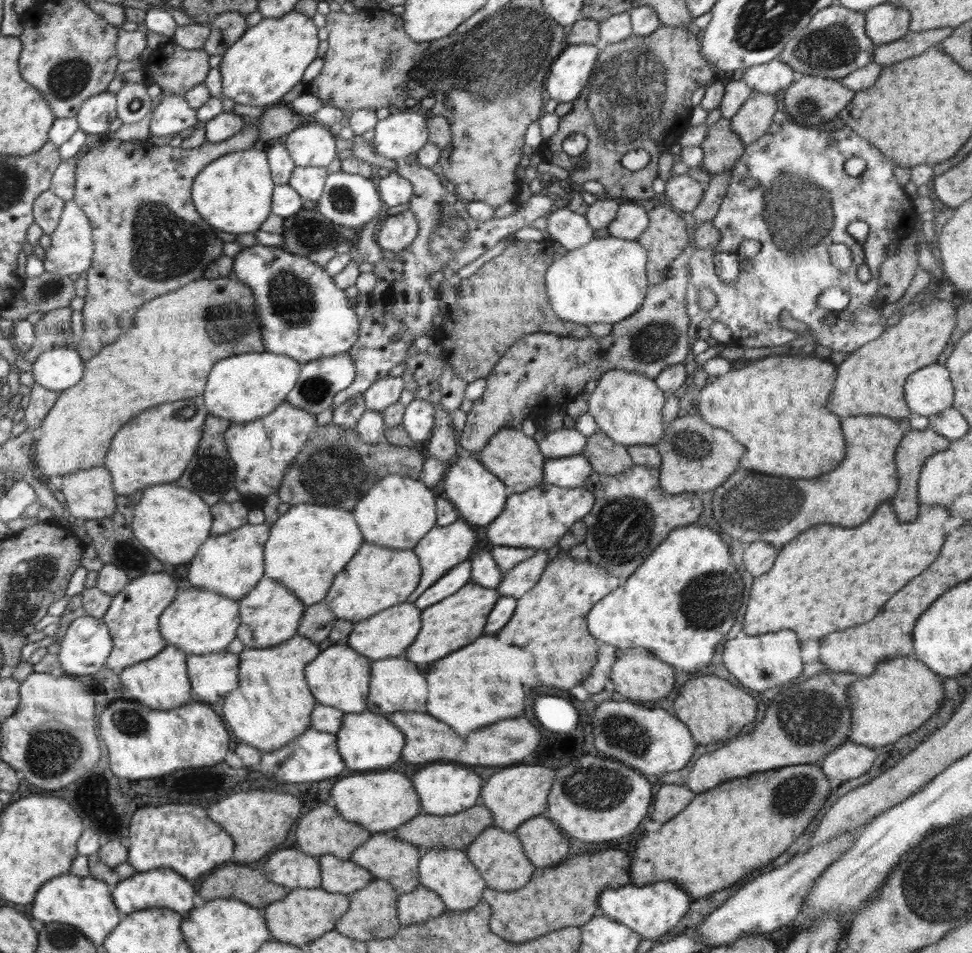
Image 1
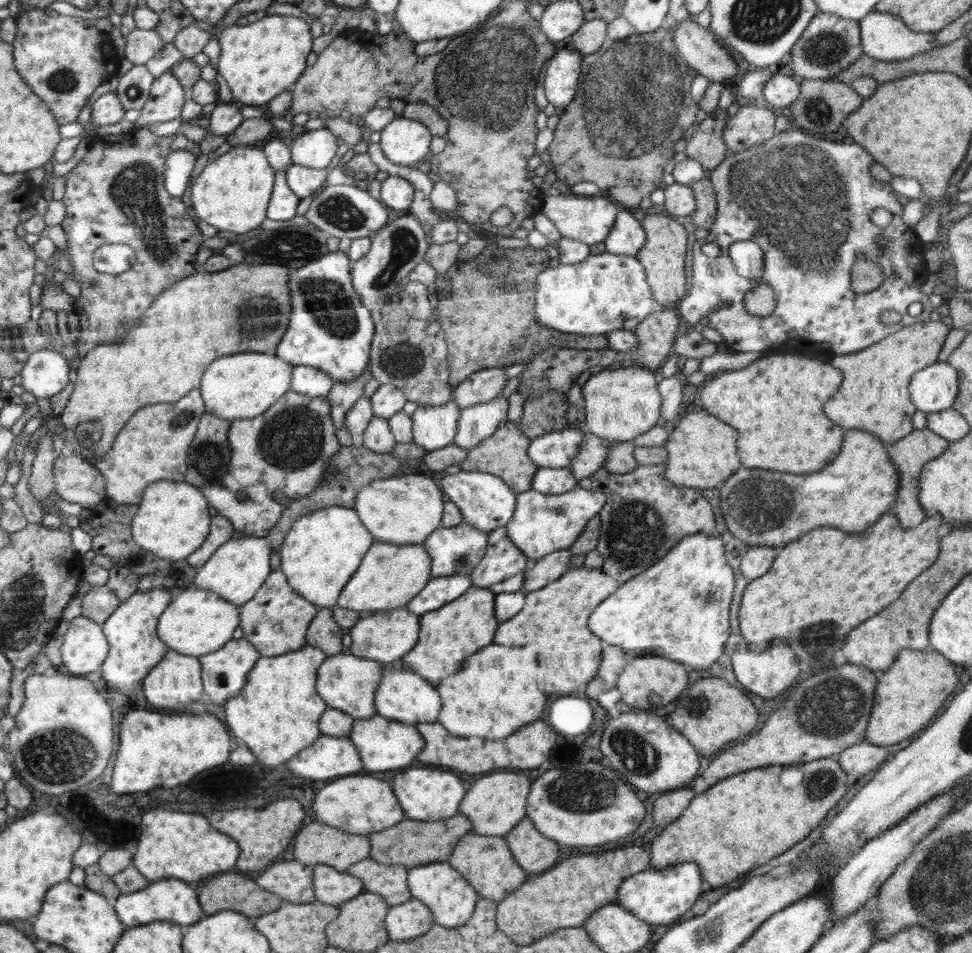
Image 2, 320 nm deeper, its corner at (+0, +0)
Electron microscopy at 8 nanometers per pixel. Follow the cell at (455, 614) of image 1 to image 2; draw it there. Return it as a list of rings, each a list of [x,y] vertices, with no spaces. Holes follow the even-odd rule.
[[[471,587],[460,598],[456,598],[456,602],[424,614],[420,618],[420,638],[416,646],[402,658],[410,666],[408,670],[420,674],[422,678],[430,680],[432,686],[436,686],[442,682],[442,678],[456,674],[464,658],[492,644],[498,626],[494,618],[494,596],[490,590]]]

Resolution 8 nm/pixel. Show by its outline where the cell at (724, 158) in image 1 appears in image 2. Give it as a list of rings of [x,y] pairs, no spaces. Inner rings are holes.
[[[716,108],[707,118],[689,132],[685,153],[687,158],[700,162],[705,170],[714,171],[728,156],[728,148],[723,140],[723,130],[729,114]]]

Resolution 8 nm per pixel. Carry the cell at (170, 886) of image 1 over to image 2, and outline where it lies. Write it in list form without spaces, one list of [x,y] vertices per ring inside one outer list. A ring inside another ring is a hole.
[[[172,877],[168,880],[160,879],[160,882],[152,882],[145,889],[120,895],[115,902],[115,907],[126,928],[136,928],[143,924],[162,920],[189,927],[200,921],[200,916],[202,916],[203,910],[200,910],[198,899],[196,898],[196,890],[192,890],[186,882],[174,880]]]

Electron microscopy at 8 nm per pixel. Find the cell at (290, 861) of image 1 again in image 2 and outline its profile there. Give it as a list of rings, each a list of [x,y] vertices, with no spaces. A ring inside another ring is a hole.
[[[297,860],[277,862],[269,866],[255,881],[264,890],[280,895],[294,904],[315,901],[314,868]]]

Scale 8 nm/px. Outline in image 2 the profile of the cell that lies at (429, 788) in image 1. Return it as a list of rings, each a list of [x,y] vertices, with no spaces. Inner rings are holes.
[[[412,768],[406,770],[404,774],[398,774],[392,780],[394,794],[406,814],[406,818],[412,820],[442,820],[450,818],[458,812],[460,800],[466,794],[466,788],[458,774],[452,772],[442,772],[442,770],[430,770],[430,768]]]

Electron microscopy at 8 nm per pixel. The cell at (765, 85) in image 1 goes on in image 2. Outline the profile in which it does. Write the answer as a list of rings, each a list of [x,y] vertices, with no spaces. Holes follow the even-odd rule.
[[[779,68],[775,69],[772,79],[768,80],[760,102],[770,106],[775,111],[790,107],[798,99],[800,80],[795,76],[784,75]]]

